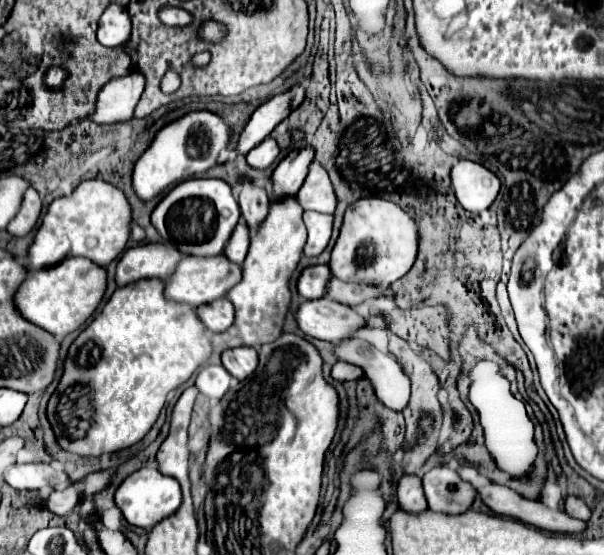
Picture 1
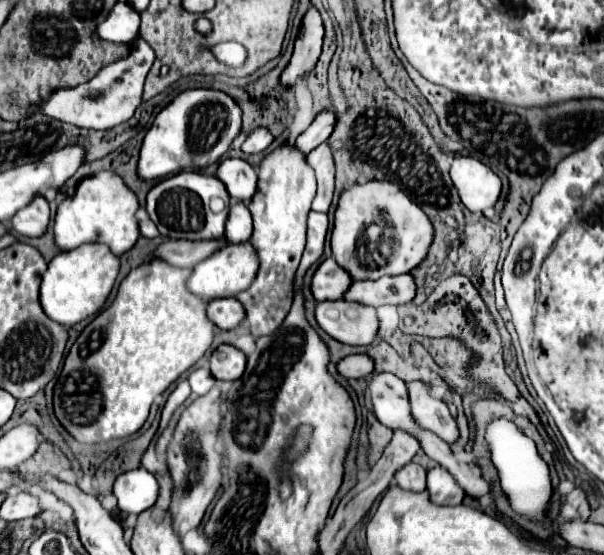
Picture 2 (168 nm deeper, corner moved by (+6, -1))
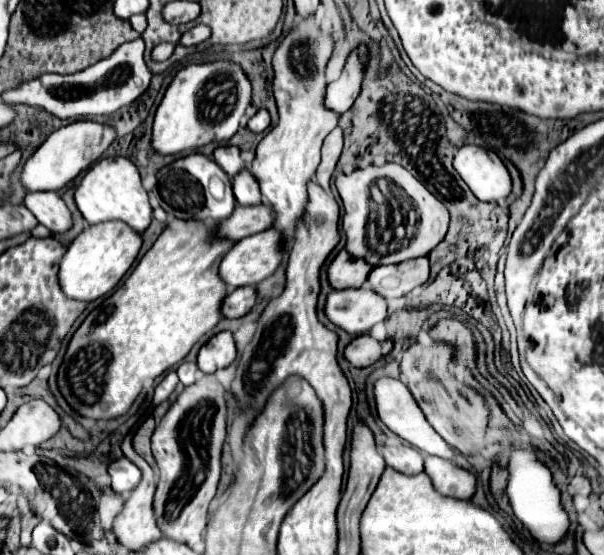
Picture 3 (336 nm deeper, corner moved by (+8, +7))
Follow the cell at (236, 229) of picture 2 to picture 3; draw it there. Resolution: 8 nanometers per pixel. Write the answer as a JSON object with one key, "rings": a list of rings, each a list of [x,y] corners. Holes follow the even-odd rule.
{"rings":[[[248,170],[240,172],[240,174],[234,178],[232,188],[234,188],[236,204],[240,204],[240,206],[258,206],[258,204],[260,204],[258,184],[256,184],[256,180],[252,178],[252,174],[250,174]]]}

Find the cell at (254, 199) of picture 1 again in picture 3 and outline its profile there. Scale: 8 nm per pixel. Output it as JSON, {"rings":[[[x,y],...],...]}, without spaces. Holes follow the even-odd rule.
{"rings":[[[218,146],[214,150],[214,162],[228,174],[228,178],[234,178],[238,172],[246,168],[244,160],[240,158],[240,150],[236,146]]]}

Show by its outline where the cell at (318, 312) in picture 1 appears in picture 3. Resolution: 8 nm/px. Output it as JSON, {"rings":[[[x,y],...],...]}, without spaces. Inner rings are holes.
{"rings":[[[366,286],[332,290],[326,298],[324,314],[332,324],[348,334],[362,336],[386,318],[386,300]]]}

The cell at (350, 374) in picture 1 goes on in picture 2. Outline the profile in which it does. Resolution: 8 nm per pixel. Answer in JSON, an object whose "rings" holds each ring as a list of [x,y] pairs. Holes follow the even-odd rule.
{"rings":[[[352,354],[338,362],[338,372],[344,378],[366,378],[374,372],[374,360],[368,354]]]}

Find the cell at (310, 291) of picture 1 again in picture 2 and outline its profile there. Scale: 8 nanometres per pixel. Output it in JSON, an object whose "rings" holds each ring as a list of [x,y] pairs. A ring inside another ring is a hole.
{"rings":[[[328,258],[320,264],[312,278],[312,294],[316,300],[338,300],[350,288],[352,278],[346,274],[334,258]]]}

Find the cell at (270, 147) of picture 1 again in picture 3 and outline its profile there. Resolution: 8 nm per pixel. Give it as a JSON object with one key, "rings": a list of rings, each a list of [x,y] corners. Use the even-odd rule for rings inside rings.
{"rings":[[[258,110],[250,120],[248,120],[248,128],[252,130],[252,132],[256,132],[256,134],[260,134],[260,132],[264,132],[266,128],[270,126],[270,114],[268,114],[268,110]]]}

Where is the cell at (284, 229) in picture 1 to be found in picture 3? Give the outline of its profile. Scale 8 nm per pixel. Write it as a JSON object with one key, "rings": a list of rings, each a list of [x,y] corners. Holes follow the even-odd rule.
{"rings":[[[316,18],[300,20],[298,26],[280,40],[280,46],[274,54],[274,98],[278,104],[278,126],[272,128],[258,144],[256,158],[250,166],[252,176],[260,184],[262,202],[272,208],[274,222],[272,230],[282,234],[284,244],[284,260],[276,268],[272,276],[256,284],[258,300],[270,300],[276,286],[284,288],[286,284],[286,254],[294,244],[294,234],[300,218],[304,216],[304,208],[308,204],[308,184],[314,180],[316,168],[320,164],[320,146],[328,132],[332,132],[338,124],[338,114],[328,112],[324,108],[324,64],[332,54],[332,38],[324,36],[318,28]]]}

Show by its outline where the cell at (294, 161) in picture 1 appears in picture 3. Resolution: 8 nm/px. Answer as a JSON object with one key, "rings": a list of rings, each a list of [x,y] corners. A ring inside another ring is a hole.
{"rings":[[[358,48],[346,60],[342,76],[336,82],[328,84],[326,98],[324,98],[326,108],[340,114],[340,116],[346,110],[350,110],[350,106],[354,104],[354,100],[360,92],[362,74],[364,74],[364,48]]]}

